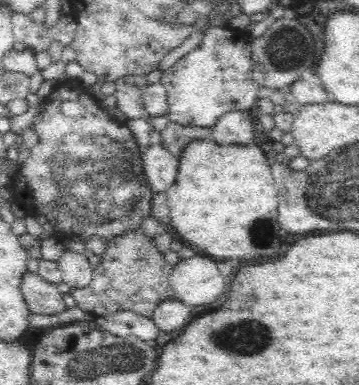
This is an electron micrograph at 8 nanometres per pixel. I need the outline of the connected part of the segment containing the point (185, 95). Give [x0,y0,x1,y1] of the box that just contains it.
[160,26,263,128]

